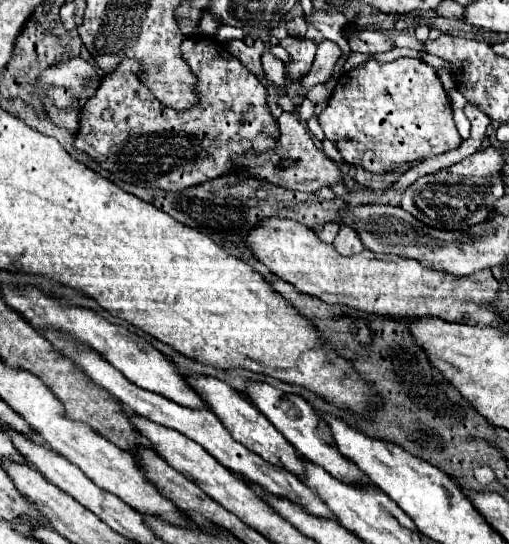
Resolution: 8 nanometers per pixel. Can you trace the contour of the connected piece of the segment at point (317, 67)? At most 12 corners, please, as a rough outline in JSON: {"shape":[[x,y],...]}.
{"shape":[[323,40],[311,72],[301,78],[301,98],[325,84],[341,56],[335,42]]}

